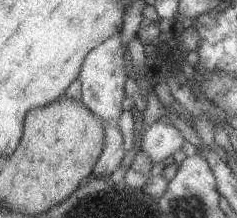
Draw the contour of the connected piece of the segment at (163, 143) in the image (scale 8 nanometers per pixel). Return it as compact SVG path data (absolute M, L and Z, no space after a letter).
M160 118L153 125L146 127L142 137L140 150L147 153L155 163L165 162L177 151L182 151L185 139L181 131L168 119Z

